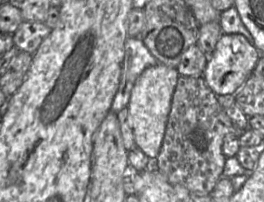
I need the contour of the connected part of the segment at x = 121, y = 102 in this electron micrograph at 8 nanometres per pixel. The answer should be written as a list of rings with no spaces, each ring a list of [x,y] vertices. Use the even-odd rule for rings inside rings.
[[[127,37],[120,82],[111,111],[117,114],[128,106],[132,88],[138,77],[146,68],[158,63],[160,62],[150,53],[139,37]]]

